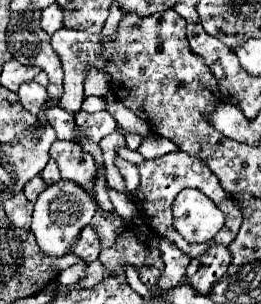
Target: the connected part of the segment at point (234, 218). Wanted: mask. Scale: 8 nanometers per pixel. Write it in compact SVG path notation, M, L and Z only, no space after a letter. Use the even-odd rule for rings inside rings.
M171 152L171 154L165 154L161 158L153 158L153 160L143 160L139 166L139 174L141 174L141 184L139 184L139 192L133 194L133 204L137 206L137 210L145 216L145 222L149 224L149 228L161 236L161 238L167 238L171 242L175 242L181 250L185 250L185 254L189 254L191 258L197 258L201 256L209 246L213 244L225 244L229 246L239 228L241 228L241 210L237 208L235 200L231 198L231 194L227 190L221 188L217 176L205 166L205 162L201 162L199 158L195 156L189 156L185 152ZM183 188L197 188L201 190L203 194L207 194L207 198L211 198L219 208L221 212L225 214L225 224L223 224L223 230L209 242L205 244L191 244L191 242L185 242L185 238L179 236L179 232L173 228L173 216L171 216L171 204L173 204L173 198L183 190Z

